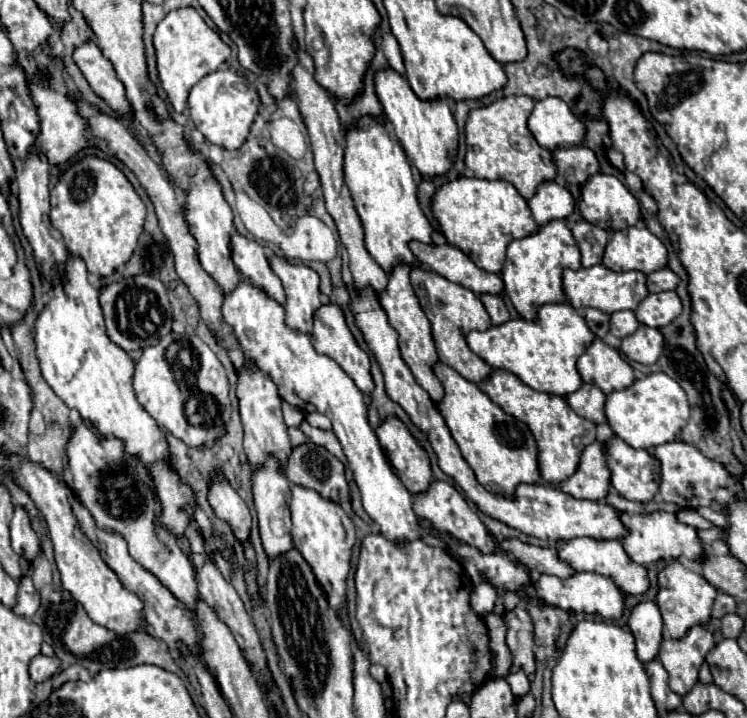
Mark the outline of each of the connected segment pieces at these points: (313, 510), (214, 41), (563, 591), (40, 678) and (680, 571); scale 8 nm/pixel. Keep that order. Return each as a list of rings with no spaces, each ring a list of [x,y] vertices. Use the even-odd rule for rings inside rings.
[[[300,485],[292,487],[290,499],[292,511],[292,543],[310,563],[318,583],[324,587],[328,595],[328,603],[338,611],[340,617],[346,613],[346,575],[350,571],[350,555],[354,545],[354,523],[346,515],[346,511],[316,493],[314,489],[306,489]]]
[[[182,7],[170,11],[156,27],[154,47],[158,57],[158,75],[164,91],[174,107],[174,111],[184,113],[190,89],[208,73],[220,69],[230,57],[230,47],[220,39],[220,35],[206,25],[194,7]]]
[[[578,571],[568,579],[560,579],[554,575],[538,575],[536,577],[536,595],[548,605],[560,607],[560,609],[570,609],[576,613],[592,613],[600,615],[608,621],[616,621],[624,613],[624,593],[616,587],[616,583],[610,577],[598,575],[598,573],[584,573]]]
[[[36,655],[30,661],[30,677],[34,683],[44,683],[48,681],[60,667],[60,659],[58,657],[44,657],[44,655]]]
[[[672,561],[666,565],[666,569],[660,571],[658,581],[660,581],[660,591],[656,595],[656,605],[660,607],[664,627],[672,639],[684,637],[684,633],[688,633],[692,625],[706,625],[710,621],[712,605],[718,591],[708,581],[704,581],[700,573],[686,569],[680,561]]]

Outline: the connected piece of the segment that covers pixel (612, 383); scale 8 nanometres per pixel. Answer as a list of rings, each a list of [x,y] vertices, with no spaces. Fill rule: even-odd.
[[[594,339],[594,343],[578,359],[578,373],[584,383],[600,387],[606,395],[618,389],[626,389],[636,379],[634,369],[602,339]]]

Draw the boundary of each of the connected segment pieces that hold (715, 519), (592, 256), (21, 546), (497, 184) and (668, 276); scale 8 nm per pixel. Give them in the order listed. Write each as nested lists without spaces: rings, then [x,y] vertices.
[[[700,507],[698,509],[698,513],[704,517],[704,519],[708,519],[710,523],[714,523],[716,527],[726,527],[728,525],[728,519],[720,513],[720,511],[716,511],[716,509],[710,509],[710,507]]]
[[[578,221],[572,227],[572,235],[582,253],[582,267],[592,267],[592,265],[602,263],[602,255],[608,245],[608,237],[610,237],[608,231],[596,227],[588,221]]]
[[[22,507],[14,509],[14,517],[10,521],[12,549],[24,557],[26,561],[34,561],[40,555],[40,539],[30,527],[30,519]]]
[[[460,177],[438,189],[432,201],[432,209],[448,243],[456,245],[488,273],[504,271],[506,247],[510,241],[528,237],[538,229],[532,211],[528,209],[528,201],[520,197],[516,187],[508,181]]]
[[[664,267],[664,269],[658,269],[648,275],[648,289],[650,289],[650,293],[670,291],[670,289],[676,289],[678,281],[680,281],[680,277],[672,269]]]

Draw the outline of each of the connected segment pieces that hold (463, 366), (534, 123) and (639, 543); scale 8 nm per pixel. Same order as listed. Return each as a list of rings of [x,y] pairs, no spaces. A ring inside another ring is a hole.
[[[414,267],[410,271],[410,281],[412,281],[416,297],[418,297],[420,305],[422,305],[422,311],[430,319],[432,335],[434,335],[434,341],[436,341],[440,361],[444,365],[452,367],[454,371],[458,371],[464,379],[468,379],[472,383],[486,381],[492,375],[494,369],[486,361],[482,361],[476,353],[472,353],[468,349],[468,345],[466,345],[466,335],[470,331],[474,331],[474,329],[484,331],[484,329],[492,327],[490,317],[488,317],[482,301],[470,289],[466,289],[466,287],[462,287],[458,283],[452,283],[452,281],[444,279],[442,275],[434,273],[434,271],[428,271],[428,269]]]
[[[546,97],[536,103],[528,119],[528,129],[550,151],[582,145],[586,135],[586,125],[558,97]]]
[[[656,511],[652,515],[622,513],[620,519],[630,529],[628,537],[624,537],[620,541],[624,543],[624,549],[628,551],[630,559],[640,563],[640,565],[652,565],[652,563],[658,563],[658,561],[672,561],[672,559],[678,559],[678,557],[686,557],[686,559],[696,563],[706,553],[700,537],[698,537],[698,531],[690,525],[680,523],[674,513],[666,513],[666,511]]]

